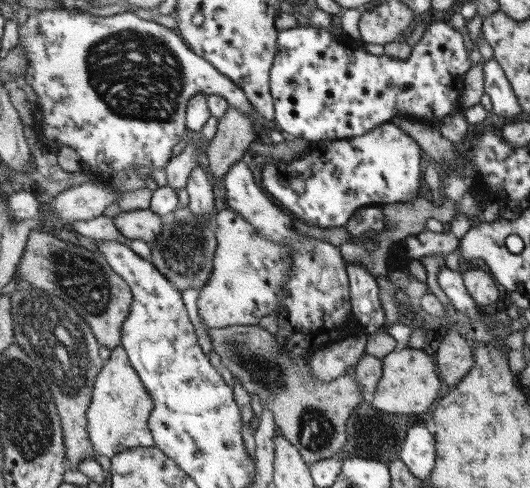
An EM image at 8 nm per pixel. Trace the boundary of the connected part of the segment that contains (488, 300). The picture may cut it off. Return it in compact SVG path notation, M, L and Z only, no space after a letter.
M473 268L461 273L461 276L467 293L480 308L487 309L498 298L495 279L488 271Z

